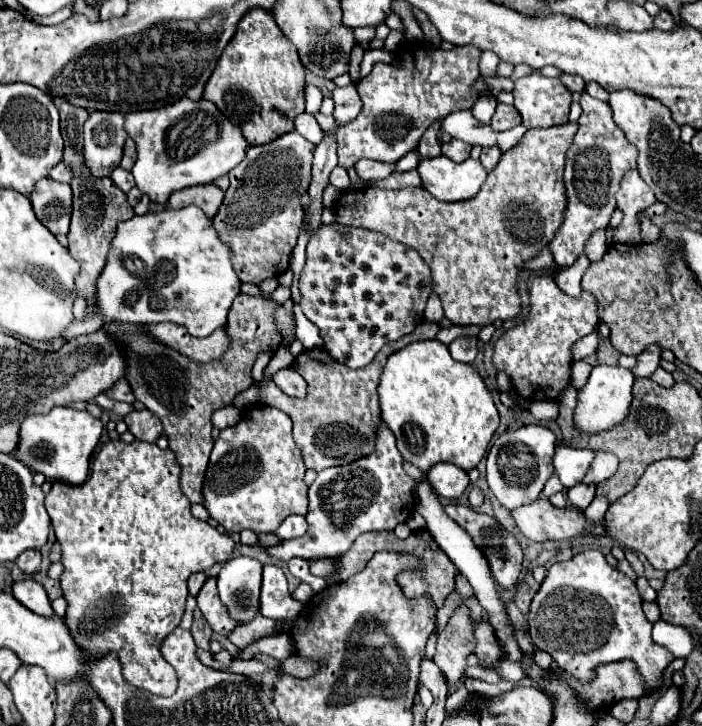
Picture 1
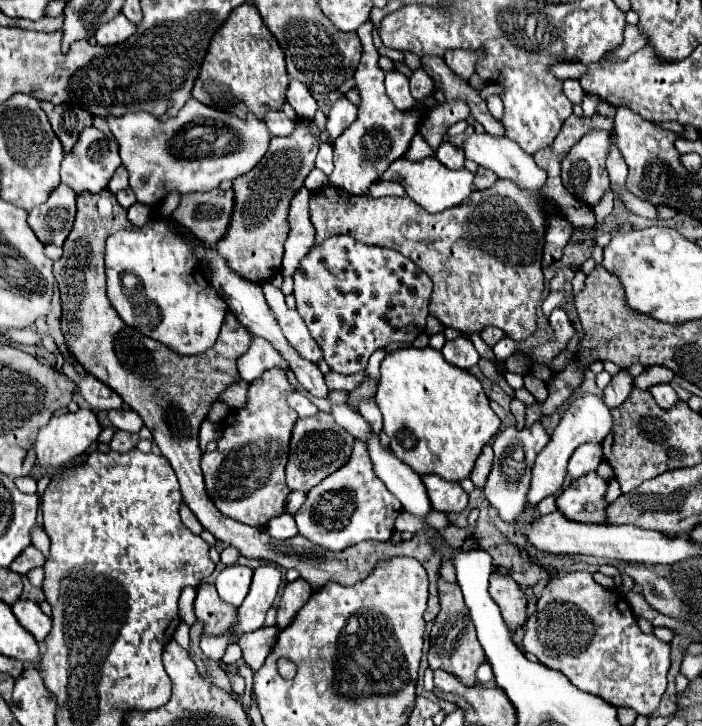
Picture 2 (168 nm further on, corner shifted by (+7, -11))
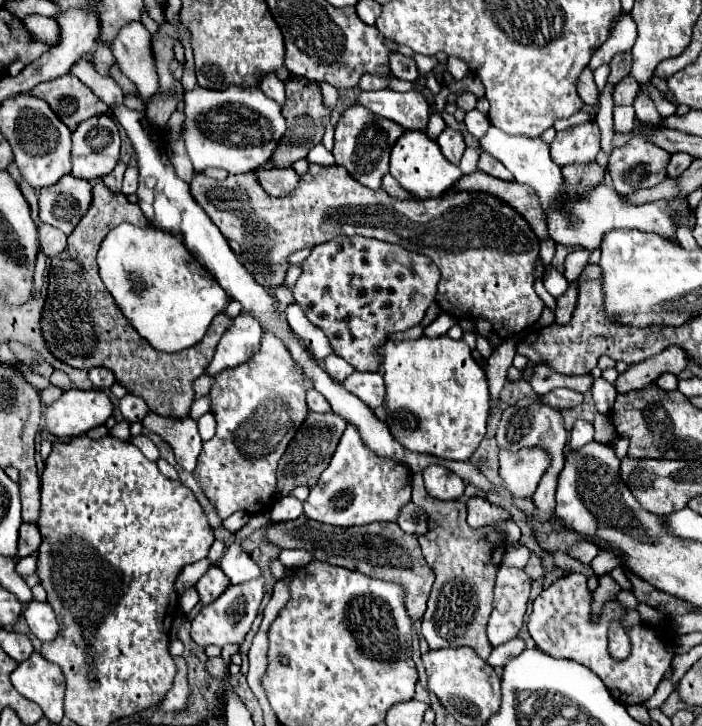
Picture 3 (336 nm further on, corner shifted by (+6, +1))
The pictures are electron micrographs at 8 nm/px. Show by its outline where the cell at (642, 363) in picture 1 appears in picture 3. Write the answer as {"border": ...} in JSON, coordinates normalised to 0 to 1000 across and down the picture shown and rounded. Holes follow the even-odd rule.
{"border":[[[860,521],[846,523],[846,543],[843,543],[843,548],[846,548],[846,556],[849,556],[852,567],[858,567],[858,570],[869,567],[872,556],[877,551],[877,534],[875,534],[875,529],[863,526]]]}

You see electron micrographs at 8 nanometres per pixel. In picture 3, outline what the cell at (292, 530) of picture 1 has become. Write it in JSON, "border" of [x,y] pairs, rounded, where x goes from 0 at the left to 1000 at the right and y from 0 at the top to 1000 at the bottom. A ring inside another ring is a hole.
{"border":[[[407,683],[407,686],[396,689],[385,702],[385,711],[387,711],[390,719],[422,716],[427,708],[430,708],[430,691],[419,683]]]}

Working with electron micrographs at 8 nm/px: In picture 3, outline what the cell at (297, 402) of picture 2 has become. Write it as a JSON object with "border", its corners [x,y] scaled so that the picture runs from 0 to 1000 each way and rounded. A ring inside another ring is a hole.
{"border":[[[444,534],[444,537],[439,537],[439,562],[444,565],[444,567],[470,567],[473,562],[470,562],[470,556],[467,556],[467,551],[450,537],[450,534]]]}

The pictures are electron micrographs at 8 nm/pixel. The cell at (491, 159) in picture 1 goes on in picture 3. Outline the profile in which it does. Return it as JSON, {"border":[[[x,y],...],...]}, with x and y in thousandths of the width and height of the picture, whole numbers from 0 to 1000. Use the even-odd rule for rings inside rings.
{"border":[[[684,204],[684,223],[681,223],[681,234],[704,242],[704,245],[712,245],[712,248],[732,248],[729,237],[721,234],[721,229],[712,223],[712,220],[704,220],[704,215],[698,215],[695,209],[687,209]]]}

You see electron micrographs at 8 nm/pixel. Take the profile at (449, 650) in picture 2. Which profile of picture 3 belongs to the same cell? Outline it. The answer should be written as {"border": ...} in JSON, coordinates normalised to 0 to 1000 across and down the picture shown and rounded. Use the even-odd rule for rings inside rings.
{"border":[[[590,653],[587,691],[607,702],[624,725],[595,741],[601,763],[621,791],[610,821],[610,837],[601,848],[601,873],[615,895],[670,890],[687,909],[695,909],[701,890],[692,882],[692,860],[701,843],[704,799],[715,766],[721,760],[718,733],[704,725],[670,727],[664,719],[664,697],[655,689],[630,691],[604,675],[601,653]]]}

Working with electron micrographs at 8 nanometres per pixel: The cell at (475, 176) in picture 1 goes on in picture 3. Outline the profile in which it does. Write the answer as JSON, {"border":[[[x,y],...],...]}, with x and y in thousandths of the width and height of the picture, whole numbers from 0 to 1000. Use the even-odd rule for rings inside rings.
{"border":[[[578,179],[567,190],[567,196],[561,198],[561,204],[556,209],[556,240],[590,273],[624,273],[658,242],[658,234],[652,229],[641,226],[630,215],[627,201],[615,190],[610,190],[604,182],[584,182],[584,179]]]}

